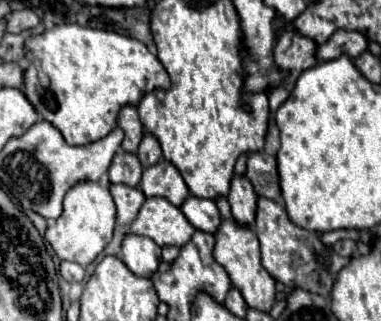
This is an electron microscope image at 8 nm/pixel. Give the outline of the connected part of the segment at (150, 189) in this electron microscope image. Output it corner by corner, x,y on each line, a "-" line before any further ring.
159,160
155,166
145,168
139,186
147,198
161,196
175,206
181,206
183,200
189,196
189,188
179,170
167,160

